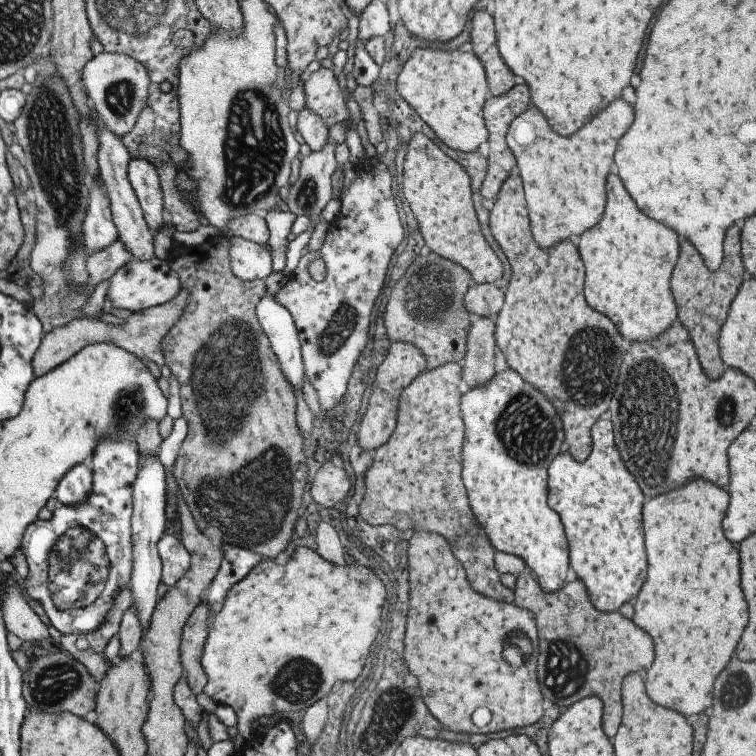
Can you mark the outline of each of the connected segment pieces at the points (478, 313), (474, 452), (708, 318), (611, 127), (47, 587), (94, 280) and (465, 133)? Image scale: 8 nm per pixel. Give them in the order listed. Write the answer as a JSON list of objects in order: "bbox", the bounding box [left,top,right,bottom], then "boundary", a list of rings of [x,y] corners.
[{"bbox":[462,283,504,318],"boundary":[[[493,283],[471,284],[464,293],[462,302],[472,317],[492,318],[503,305],[504,292]]]},{"bbox":[459,367,569,591],"boundary":[[[508,367],[495,373],[482,386],[464,388],[459,409],[465,430],[461,452],[461,478],[471,513],[483,528],[494,551],[521,558],[543,591],[557,591],[566,584],[565,575],[569,568],[568,547],[561,520],[547,503],[545,470],[551,458],[559,452],[563,440],[563,430],[557,412],[539,390],[529,386],[516,371]]]},{"bbox":[671,222,743,379],"boundary":[[[733,222],[733,226],[727,228],[722,243],[722,262],[717,270],[709,270],[705,262],[701,262],[701,254],[697,254],[697,250],[693,250],[693,246],[689,246],[687,240],[681,240],[677,266],[673,266],[673,276],[671,276],[673,278],[671,292],[673,292],[673,302],[676,303],[677,321],[687,330],[700,368],[709,379],[720,378],[725,371],[725,365],[717,350],[717,334],[725,320],[729,302],[733,300],[741,284],[739,278],[743,276],[743,266],[739,256],[739,228],[741,222]]]},{"bbox":[506,100,631,248],"boundary":[[[613,100],[585,126],[565,138],[549,130],[543,114],[535,108],[525,110],[508,125],[506,144],[522,181],[530,232],[540,248],[549,248],[569,236],[579,236],[599,222],[605,204],[603,186],[613,162],[615,142],[631,122],[631,106],[625,100]]]},{"bbox":[20,438,140,636],"boundary":[[[100,438],[94,442],[92,456],[89,458],[88,465],[91,472],[92,484],[90,492],[82,502],[62,505],[55,508],[49,520],[36,519],[28,528],[23,532],[22,540],[20,541],[20,551],[23,553],[27,561],[29,572],[26,579],[21,584],[29,598],[35,600],[41,605],[45,611],[45,619],[55,630],[59,631],[61,635],[72,633],[75,636],[93,633],[97,628],[100,628],[105,621],[105,616],[110,612],[113,607],[114,599],[120,594],[124,587],[128,587],[130,582],[130,573],[132,570],[132,549],[130,544],[130,517],[132,514],[132,485],[139,468],[140,456],[136,444],[132,442],[116,441],[115,439]]]},{"bbox":[84,239,133,293],"boundary":[[[115,239],[108,248],[89,254],[85,262],[87,274],[84,288],[91,293],[97,284],[108,280],[121,266],[127,265],[133,258],[123,249],[119,239]]]},{"bbox":[395,49,488,152],"boundary":[[[416,49],[396,77],[395,90],[448,147],[448,152],[476,151],[479,144],[488,140],[482,116],[487,84],[481,62],[472,52]]]}]

